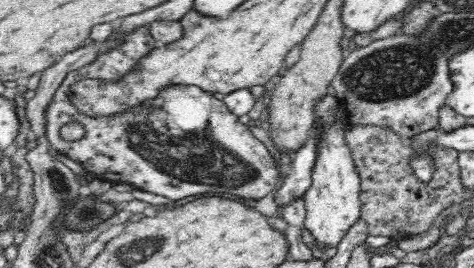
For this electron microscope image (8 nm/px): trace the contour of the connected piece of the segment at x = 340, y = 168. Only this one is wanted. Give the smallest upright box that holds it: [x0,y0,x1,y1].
[304,93,362,250]

